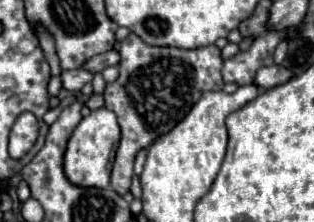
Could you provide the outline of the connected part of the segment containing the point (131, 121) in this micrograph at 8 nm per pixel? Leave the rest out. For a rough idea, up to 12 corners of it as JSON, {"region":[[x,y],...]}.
{"region":[[119,44],[105,108],[121,126],[111,188],[129,190],[141,148],[171,132],[205,90],[221,50]]}

